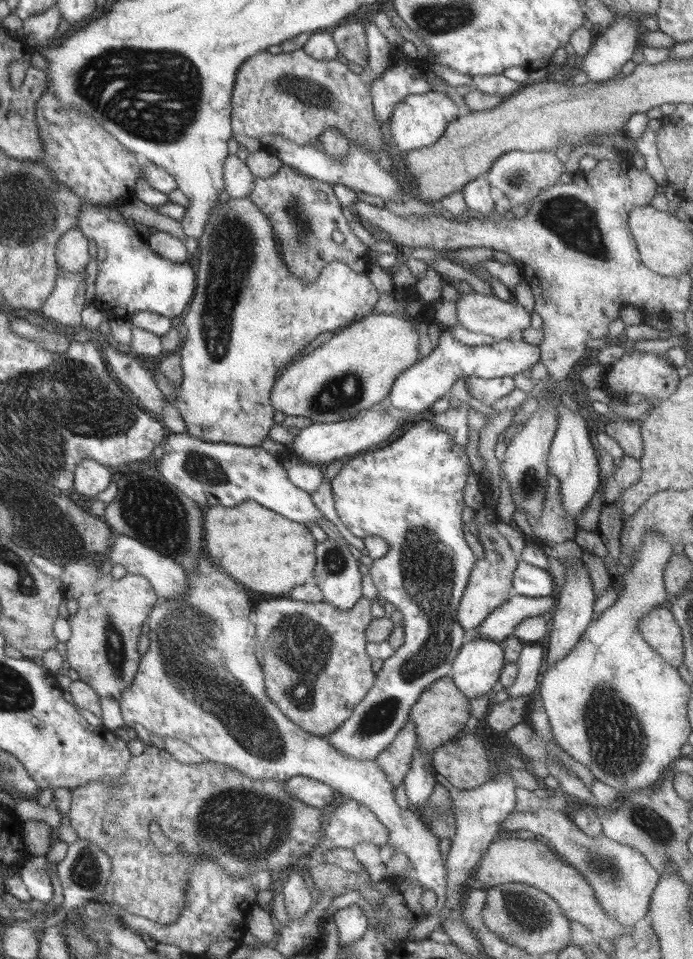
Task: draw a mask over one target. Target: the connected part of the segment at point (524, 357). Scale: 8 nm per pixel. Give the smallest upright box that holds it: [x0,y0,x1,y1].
[386,331,541,417]

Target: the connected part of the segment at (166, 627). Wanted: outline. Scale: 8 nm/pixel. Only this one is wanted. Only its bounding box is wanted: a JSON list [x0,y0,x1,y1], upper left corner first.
[119,550,447,940]

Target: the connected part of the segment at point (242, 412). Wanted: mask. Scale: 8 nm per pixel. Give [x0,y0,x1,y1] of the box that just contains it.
[173,197,379,446]

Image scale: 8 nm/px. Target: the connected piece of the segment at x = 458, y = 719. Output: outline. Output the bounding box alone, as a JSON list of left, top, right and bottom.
[409,677,472,752]

